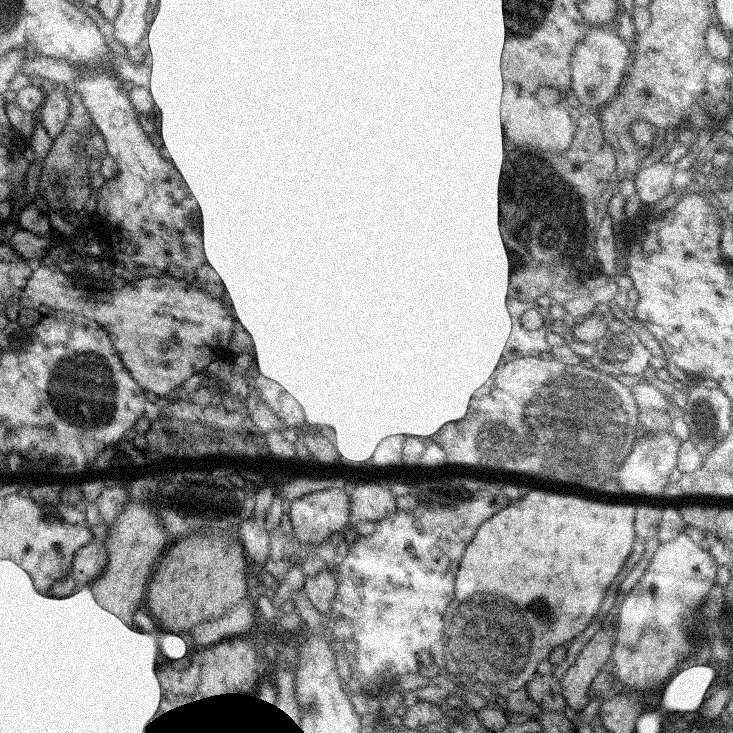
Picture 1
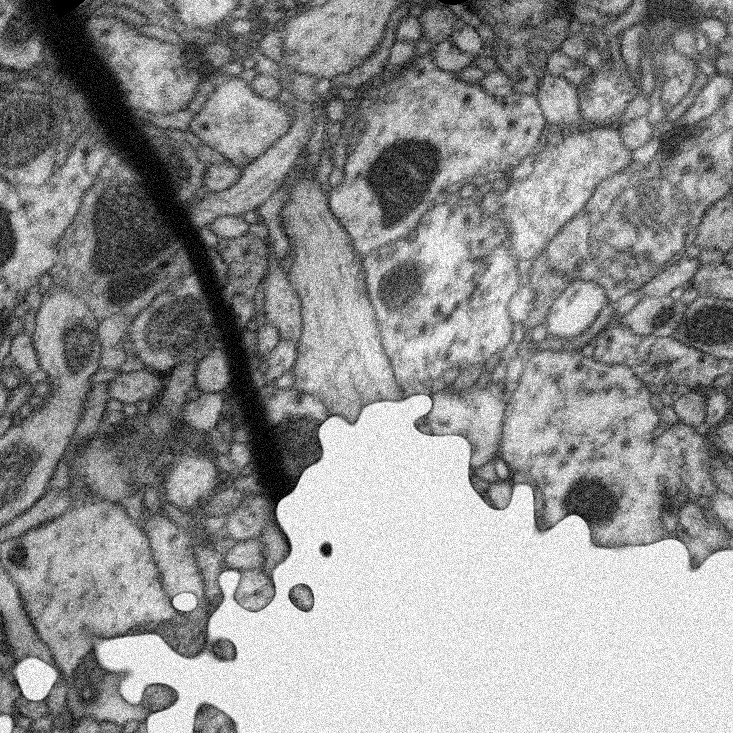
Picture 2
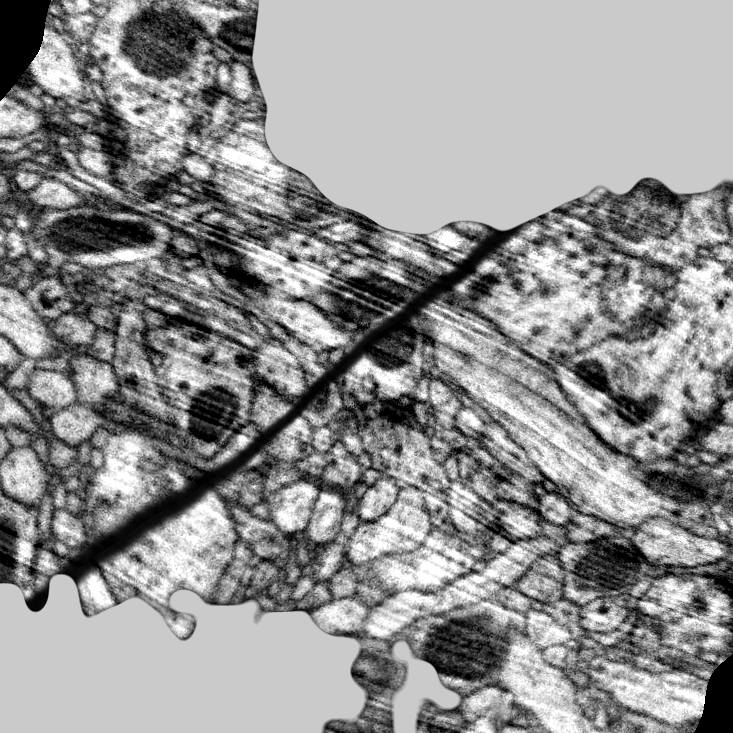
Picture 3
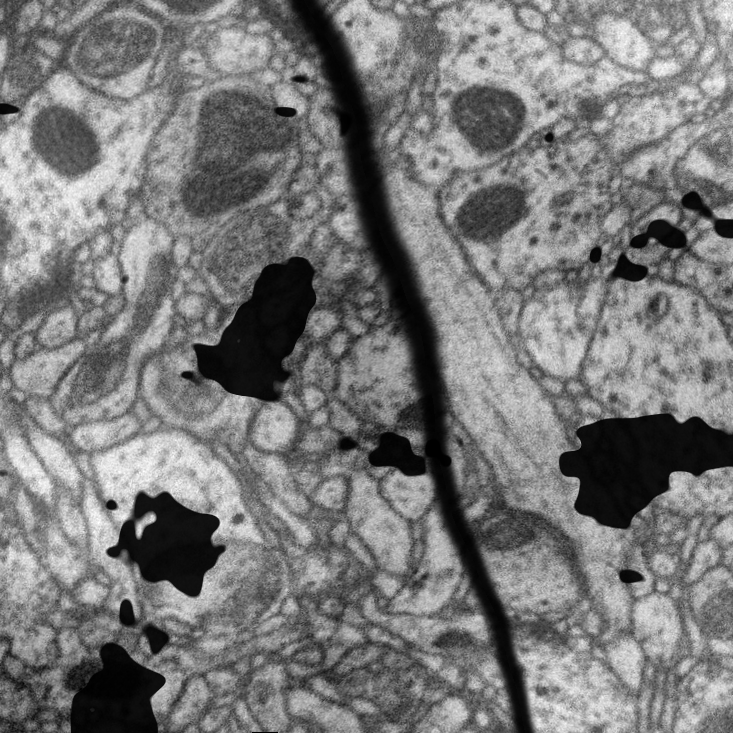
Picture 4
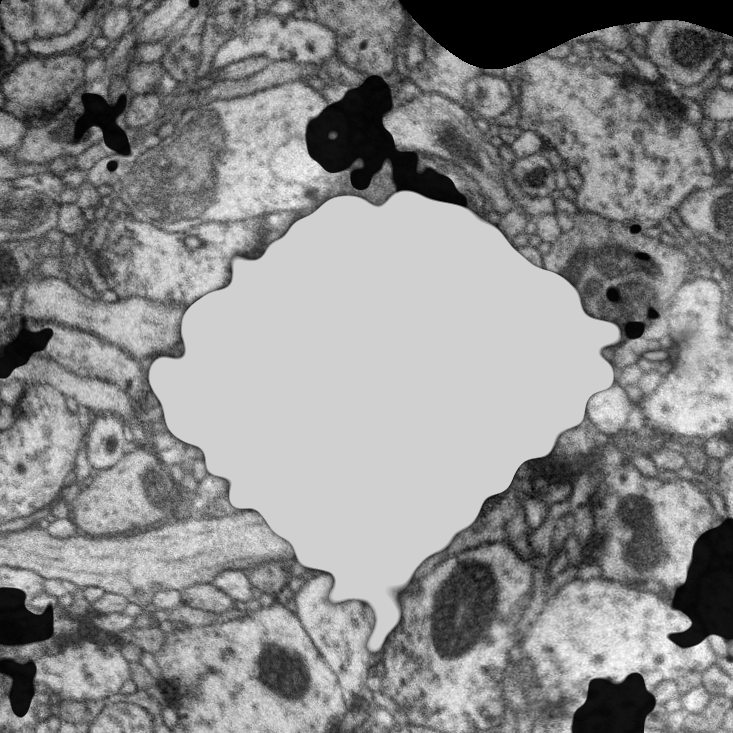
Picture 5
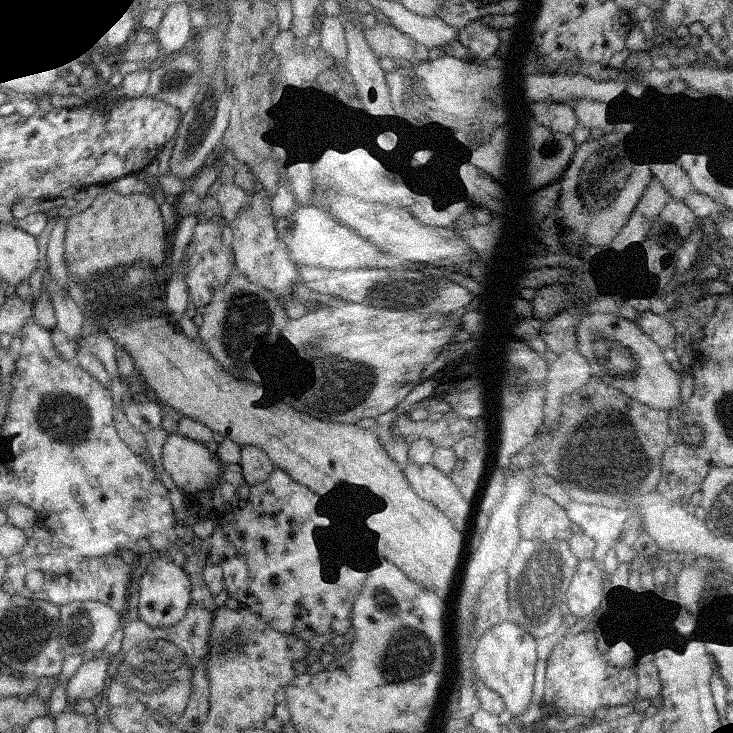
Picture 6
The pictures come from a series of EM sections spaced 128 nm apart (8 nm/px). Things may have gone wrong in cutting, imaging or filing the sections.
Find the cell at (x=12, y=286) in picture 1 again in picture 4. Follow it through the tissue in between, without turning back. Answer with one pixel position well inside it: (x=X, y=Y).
(x=728, y=245)

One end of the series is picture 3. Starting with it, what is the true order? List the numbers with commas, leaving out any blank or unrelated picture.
3, 6, 2, 4, 5, 1

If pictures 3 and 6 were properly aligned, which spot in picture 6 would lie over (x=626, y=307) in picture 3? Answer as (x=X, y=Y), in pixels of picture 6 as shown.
(x=327, y=623)

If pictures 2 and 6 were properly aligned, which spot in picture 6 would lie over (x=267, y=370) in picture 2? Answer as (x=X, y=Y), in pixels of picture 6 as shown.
(x=405, y=419)

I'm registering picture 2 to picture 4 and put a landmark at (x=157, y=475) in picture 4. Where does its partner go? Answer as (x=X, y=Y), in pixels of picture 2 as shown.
(x=77, y=572)

